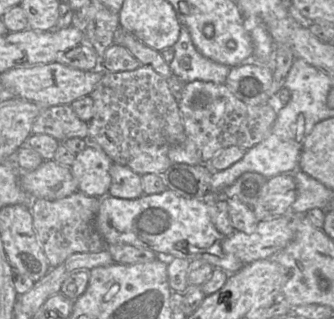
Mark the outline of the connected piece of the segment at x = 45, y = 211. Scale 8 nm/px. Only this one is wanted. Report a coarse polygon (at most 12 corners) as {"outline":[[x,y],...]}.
{"outline":[[80,191],[31,201],[51,268],[107,248],[101,198]]}

